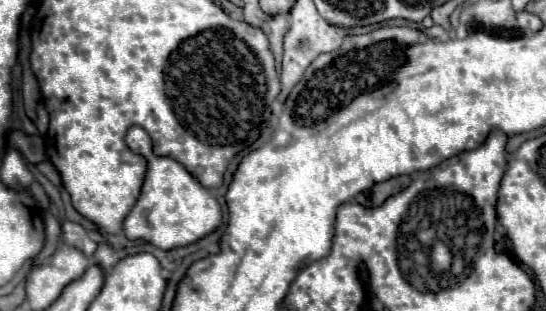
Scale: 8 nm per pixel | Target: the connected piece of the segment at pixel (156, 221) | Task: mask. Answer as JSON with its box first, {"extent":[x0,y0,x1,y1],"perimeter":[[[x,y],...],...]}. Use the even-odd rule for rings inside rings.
{"extent":[123,156,221,250],"perimeter":[[[151,156],[141,194],[123,222],[129,240],[145,240],[161,250],[187,246],[207,236],[221,224],[219,202],[173,158]]]}

